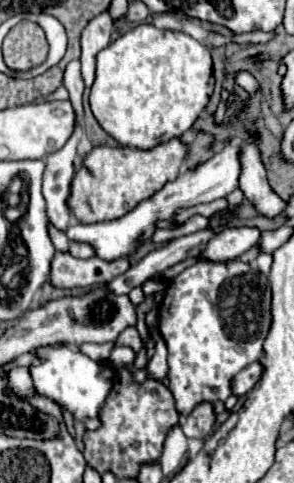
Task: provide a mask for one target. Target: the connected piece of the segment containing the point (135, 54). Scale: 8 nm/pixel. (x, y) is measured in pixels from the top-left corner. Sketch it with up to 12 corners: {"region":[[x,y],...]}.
{"region":[[137,25],[97,55],[91,111],[125,147],[193,127],[205,45]]}

